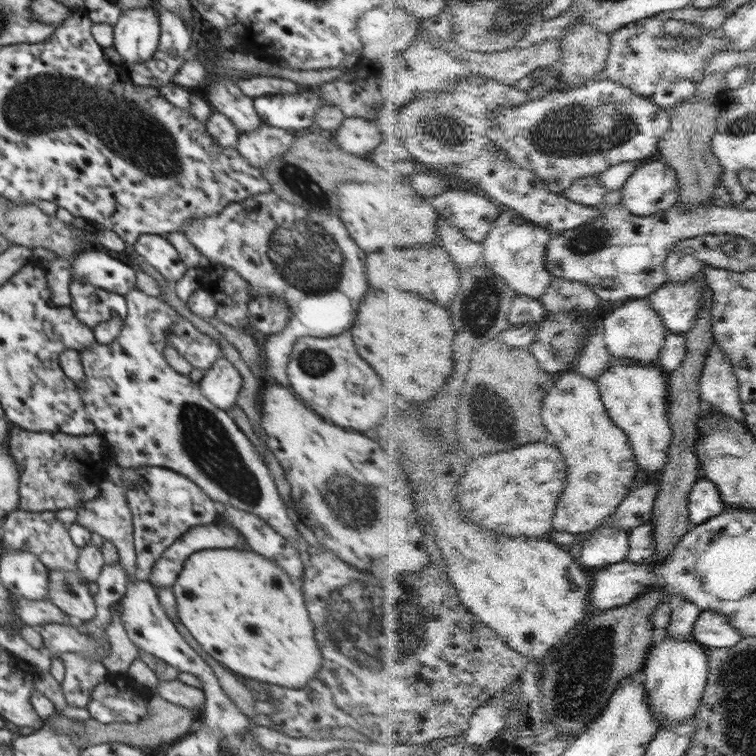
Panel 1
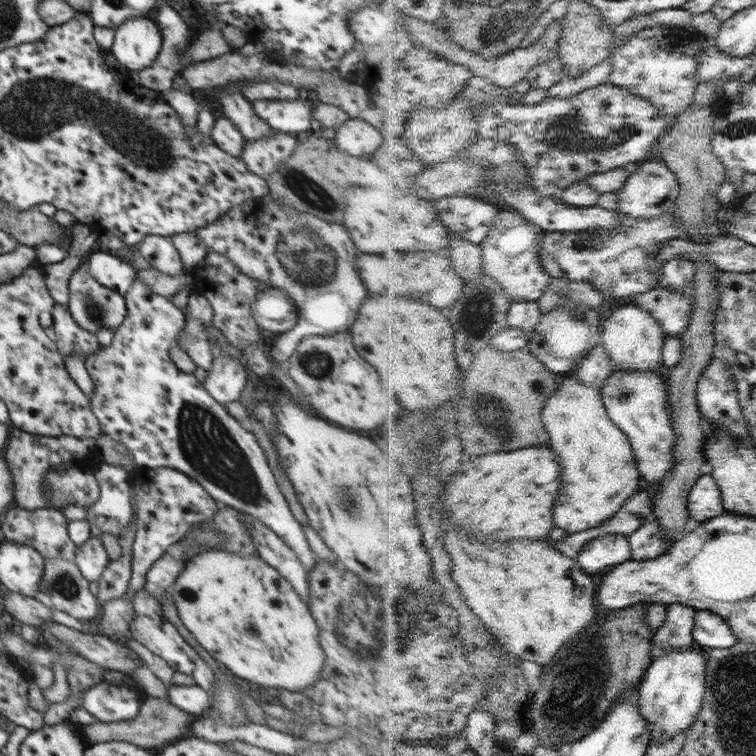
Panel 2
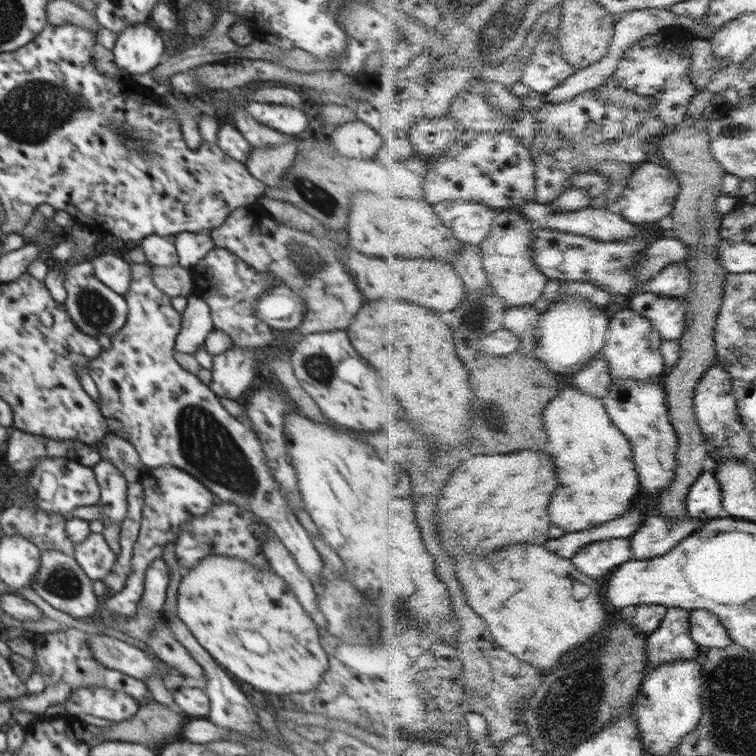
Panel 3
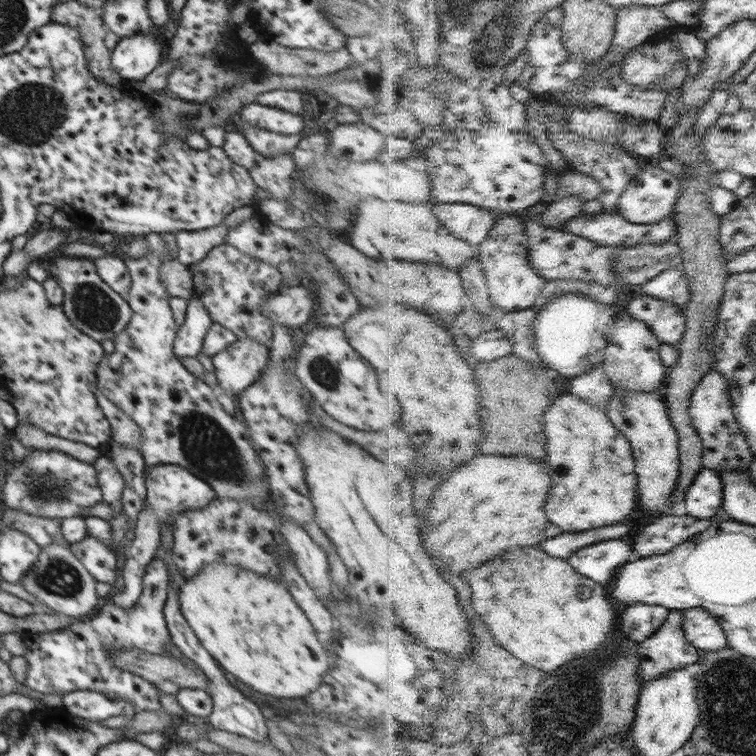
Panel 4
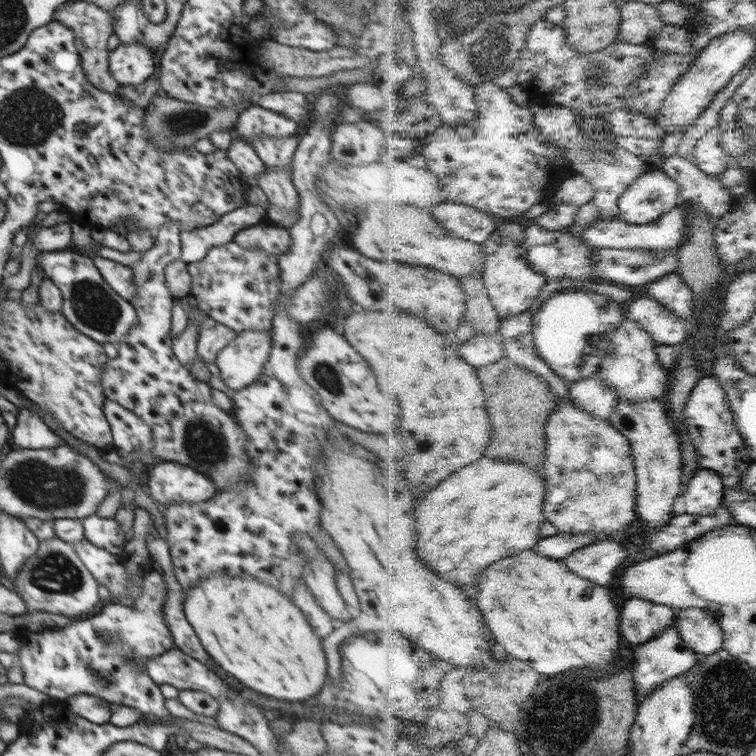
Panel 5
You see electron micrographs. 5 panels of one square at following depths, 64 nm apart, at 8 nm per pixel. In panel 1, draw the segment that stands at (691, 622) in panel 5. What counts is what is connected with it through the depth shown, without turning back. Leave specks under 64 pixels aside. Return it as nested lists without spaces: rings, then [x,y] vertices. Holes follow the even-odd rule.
[[[704,611],[696,623],[695,638],[709,649],[729,649],[743,641],[745,636],[724,613]]]

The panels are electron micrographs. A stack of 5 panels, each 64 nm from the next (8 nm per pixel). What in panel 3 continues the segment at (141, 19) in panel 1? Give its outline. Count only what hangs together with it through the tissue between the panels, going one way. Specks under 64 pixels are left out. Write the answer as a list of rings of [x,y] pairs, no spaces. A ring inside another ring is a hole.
[[[139,22],[117,35],[112,50],[114,63],[129,75],[140,76],[160,65],[164,48],[154,25]]]

